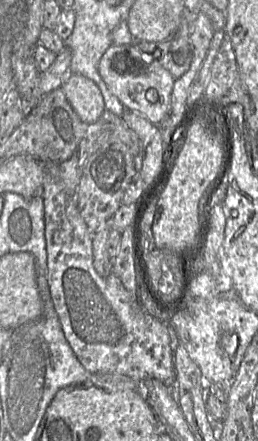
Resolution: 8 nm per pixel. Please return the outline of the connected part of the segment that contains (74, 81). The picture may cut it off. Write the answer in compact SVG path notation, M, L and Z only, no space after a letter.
M71 73L61 89L84 123L95 123L102 116L105 109L104 99L98 85L91 79Z

